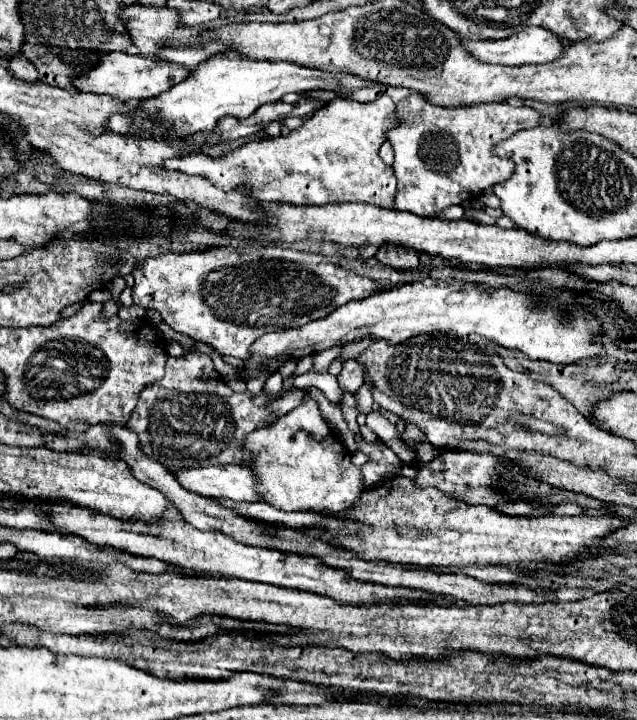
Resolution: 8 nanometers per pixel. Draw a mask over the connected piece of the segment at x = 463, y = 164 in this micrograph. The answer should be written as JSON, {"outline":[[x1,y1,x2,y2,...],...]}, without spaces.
{"outline":[[411,94,397,104,397,128,387,132,387,140,395,148,395,162,393,170,397,176,397,196,395,208,405,210,417,216,437,216,439,210,461,204,465,200,479,198,485,188,507,180,515,168,511,160,491,156,491,148,501,140,513,136,519,130,537,126,541,122,541,114,529,106,511,106,507,102,499,104,471,104,471,106,457,106,457,108,443,108,429,104,421,94]]}

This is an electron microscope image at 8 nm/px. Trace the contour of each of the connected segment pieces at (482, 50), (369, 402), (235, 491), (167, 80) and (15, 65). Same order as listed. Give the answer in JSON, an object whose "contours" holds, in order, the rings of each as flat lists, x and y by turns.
{"contours":[[[527,26,523,28,519,34,505,38,505,40,493,40,493,42,485,42,485,40,463,40,463,46,477,56,477,60,481,62,489,62,489,64,505,64,505,66,521,66,521,64,547,64,551,60,559,60,563,54,563,42,559,36,555,36,551,30,541,28,541,26]],[[363,384,357,394,355,394,355,400,357,400,357,410,361,414,369,414,373,410,373,396,371,396,371,388,367,384]],[[243,464,207,466,207,468,175,468,175,480,189,492,209,498,229,498,235,502,257,502,255,478,251,468]],[[111,52,101,56,99,64,77,76,73,80,73,86,79,92,93,92,93,94,107,94,115,100,121,102,137,102,137,100,145,100,149,96,157,96,159,92,165,92,167,88,171,88,171,84,177,84,179,80,183,80,183,76,187,76,187,68,175,66,175,64,167,64,155,58,141,58,141,56,127,56,123,52]],[[15,54,15,56,9,58,9,70,11,70,19,80,31,80,31,84,33,84,33,82,39,82,39,76,37,76,35,66,33,66,27,58,23,58,21,54]]]}

